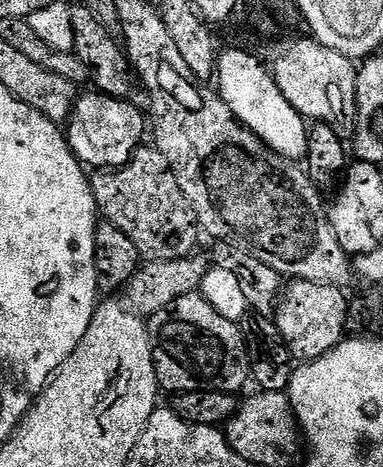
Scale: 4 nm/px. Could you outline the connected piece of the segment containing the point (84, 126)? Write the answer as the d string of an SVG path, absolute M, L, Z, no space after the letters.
M104 94L96 95L82 95L78 99L75 115L67 128L69 147L76 153L82 165L90 169L93 167L101 168L97 170L120 170L137 155L142 147L141 139L144 136L146 139L147 116L129 100L116 100L114 96Z

